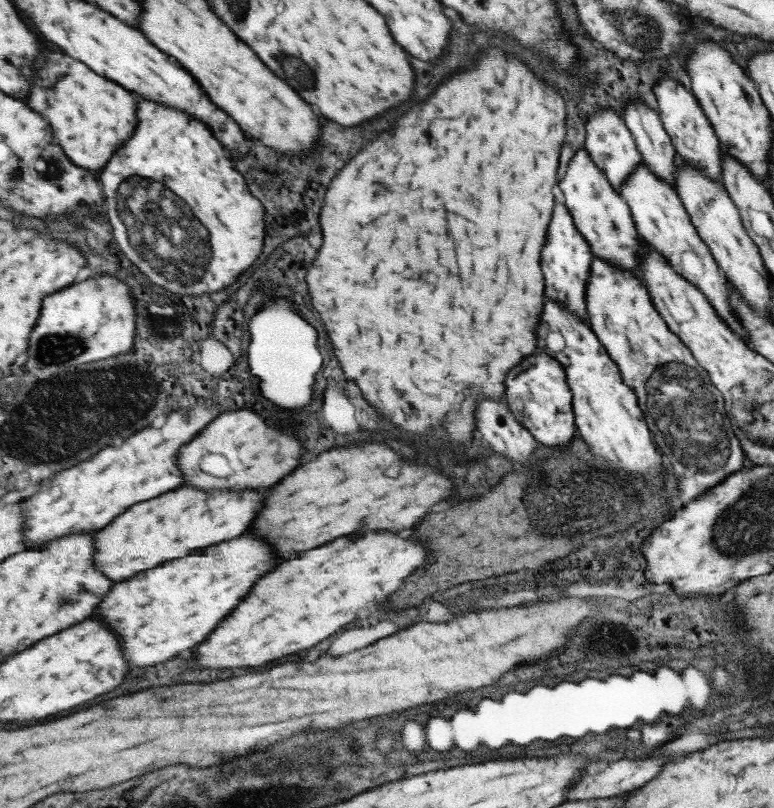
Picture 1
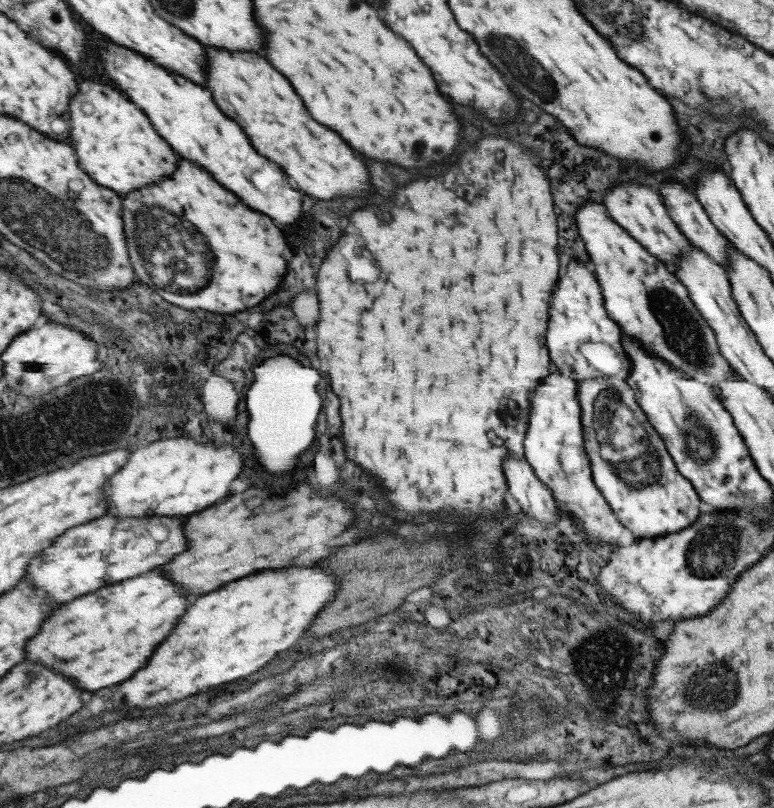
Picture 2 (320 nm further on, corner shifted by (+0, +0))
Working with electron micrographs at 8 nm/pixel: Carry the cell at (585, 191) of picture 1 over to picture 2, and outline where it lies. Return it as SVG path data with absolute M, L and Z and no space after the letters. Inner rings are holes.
M589 196L589 202L581 204L581 208L577 210L575 222L583 238L585 250L594 264L593 273L601 289L607 316L620 326L619 330L622 334L629 334L631 338L641 342L640 346L643 350L650 351L650 354L654 354L657 358L662 358L675 369L675 372L709 385L719 397L718 383L730 378L734 370L719 354L714 332L707 326L701 313L696 310L693 301L688 297L687 289L665 264L651 256L634 238L631 238L626 230L623 230L623 227L610 219L601 202L591 198Z

